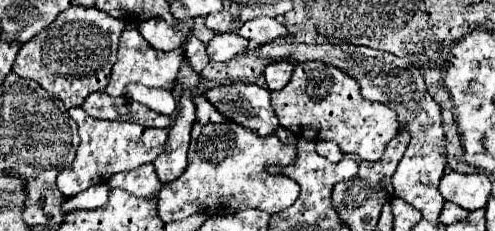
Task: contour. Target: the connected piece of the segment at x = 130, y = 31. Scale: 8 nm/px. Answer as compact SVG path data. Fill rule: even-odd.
M128 24L126 30L120 36L120 46L118 46L118 60L112 66L112 74L110 74L110 82L104 88L106 94L110 96L126 96L124 90L128 88L128 84L142 84L148 88L162 88L162 90L170 90L174 86L178 68L182 64L182 54L184 50L176 48L172 52L158 52L152 46L148 46L148 42L144 42L142 34L134 28L134 24Z

